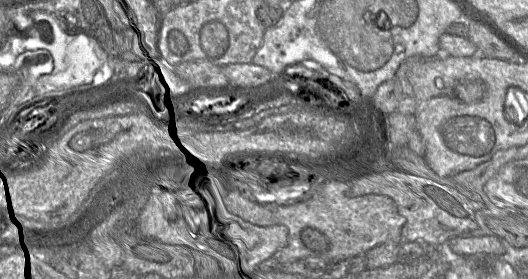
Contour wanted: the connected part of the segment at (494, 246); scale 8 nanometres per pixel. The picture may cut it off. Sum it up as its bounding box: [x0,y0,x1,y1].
[446,232,506,256]

